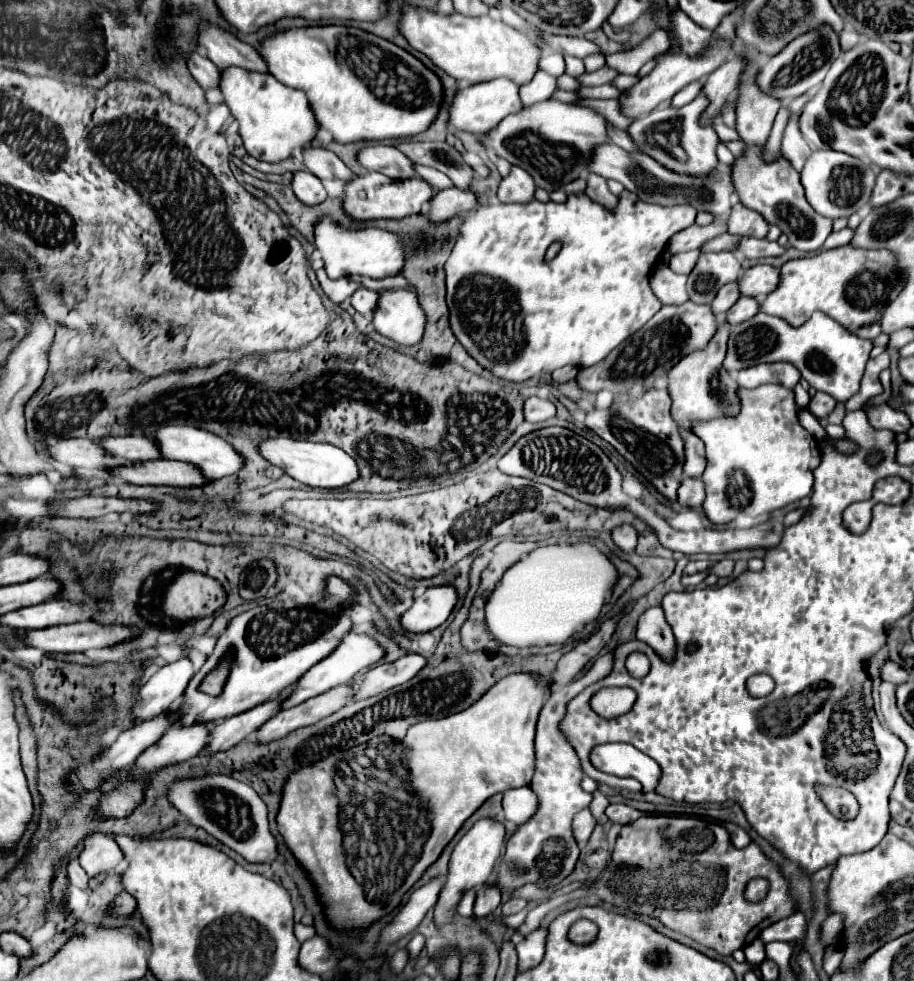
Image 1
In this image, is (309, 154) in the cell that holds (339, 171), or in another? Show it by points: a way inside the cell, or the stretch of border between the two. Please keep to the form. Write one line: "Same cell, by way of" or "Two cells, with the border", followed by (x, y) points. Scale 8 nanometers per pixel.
Same cell, by way of (337, 163)

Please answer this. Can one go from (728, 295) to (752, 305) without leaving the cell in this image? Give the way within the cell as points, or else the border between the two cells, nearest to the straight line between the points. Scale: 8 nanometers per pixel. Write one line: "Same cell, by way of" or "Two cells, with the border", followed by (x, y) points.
Two cells, with the border (721, 316), (725, 312), (728, 312), (728, 309), (731, 309), (732, 305), (735, 305), (736, 301), (739, 301), (739, 298), (741, 296)

